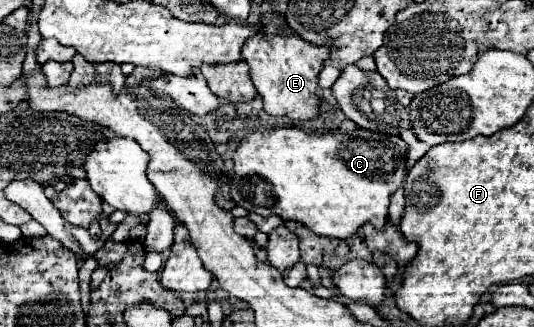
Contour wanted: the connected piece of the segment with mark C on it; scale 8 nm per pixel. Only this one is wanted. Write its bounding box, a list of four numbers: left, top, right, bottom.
[230,126,408,240]

